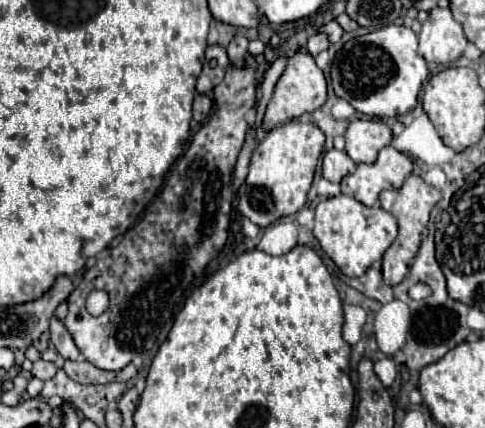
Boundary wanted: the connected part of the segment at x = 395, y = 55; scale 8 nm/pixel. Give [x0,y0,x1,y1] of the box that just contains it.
[331,24,429,118]

